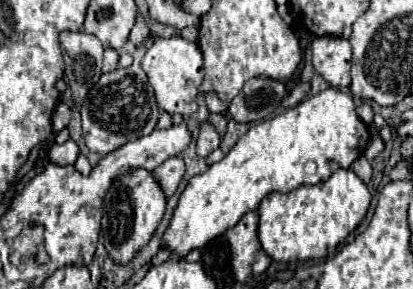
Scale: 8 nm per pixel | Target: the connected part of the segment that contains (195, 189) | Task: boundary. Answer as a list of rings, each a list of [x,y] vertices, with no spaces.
[[[326,88],[306,100],[302,100],[296,108],[284,110],[270,120],[262,120],[252,126],[236,146],[226,154],[224,160],[212,164],[204,174],[198,174],[190,180],[186,190],[180,196],[178,208],[174,210],[174,218],[164,234],[164,246],[180,258],[184,258],[194,248],[204,248],[212,238],[224,234],[228,228],[238,224],[238,220],[258,208],[260,200],[274,192],[290,192],[300,186],[314,186],[328,180],[338,168],[350,168],[352,162],[362,156],[368,142],[372,140],[370,128],[356,114],[356,106],[350,94],[340,92],[336,88]]]

